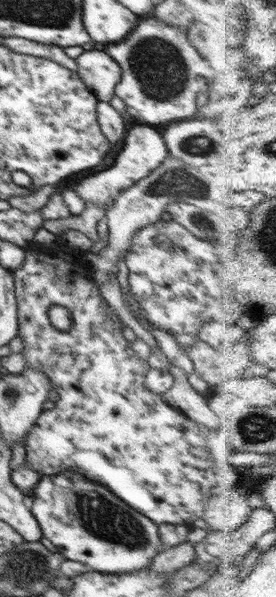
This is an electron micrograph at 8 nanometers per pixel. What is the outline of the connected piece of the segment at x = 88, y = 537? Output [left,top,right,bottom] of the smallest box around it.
[27,470,162,575]

